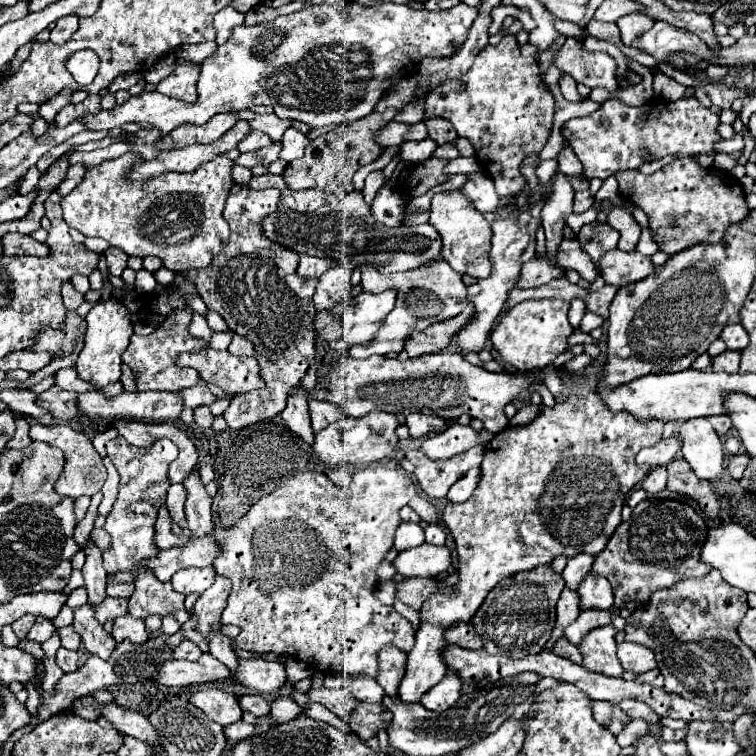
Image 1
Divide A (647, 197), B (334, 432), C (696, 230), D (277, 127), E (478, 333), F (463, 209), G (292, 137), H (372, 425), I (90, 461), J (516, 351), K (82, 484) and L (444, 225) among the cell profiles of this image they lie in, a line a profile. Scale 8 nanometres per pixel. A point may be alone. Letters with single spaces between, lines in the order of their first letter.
A C
B H
D
E
F L
G
I K
J

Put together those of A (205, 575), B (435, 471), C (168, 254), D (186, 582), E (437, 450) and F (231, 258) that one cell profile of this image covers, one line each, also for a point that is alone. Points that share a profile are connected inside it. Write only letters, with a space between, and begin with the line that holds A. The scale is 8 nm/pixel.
A D
B
C
E
F

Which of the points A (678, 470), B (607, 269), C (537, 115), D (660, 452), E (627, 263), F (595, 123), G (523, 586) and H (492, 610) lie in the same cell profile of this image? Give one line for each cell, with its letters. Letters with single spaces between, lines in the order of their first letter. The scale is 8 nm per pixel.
A
B E
C
D
F
G H

